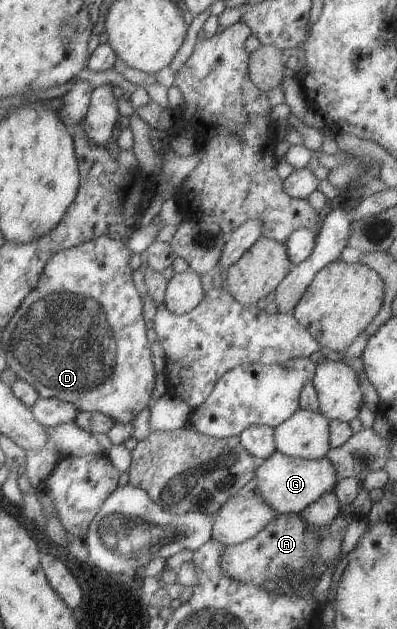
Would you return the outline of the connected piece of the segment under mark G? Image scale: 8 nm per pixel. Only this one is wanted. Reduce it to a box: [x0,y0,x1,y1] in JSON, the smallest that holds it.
[254,451,339,514]

